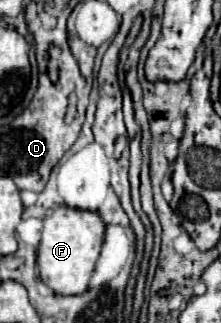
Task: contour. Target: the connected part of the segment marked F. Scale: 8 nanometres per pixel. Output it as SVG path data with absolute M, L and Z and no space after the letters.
M58 206L50 216L44 218L42 240L38 246L38 270L40 280L56 294L82 294L88 288L94 264L98 260L104 240L104 222L96 212L74 210Z

